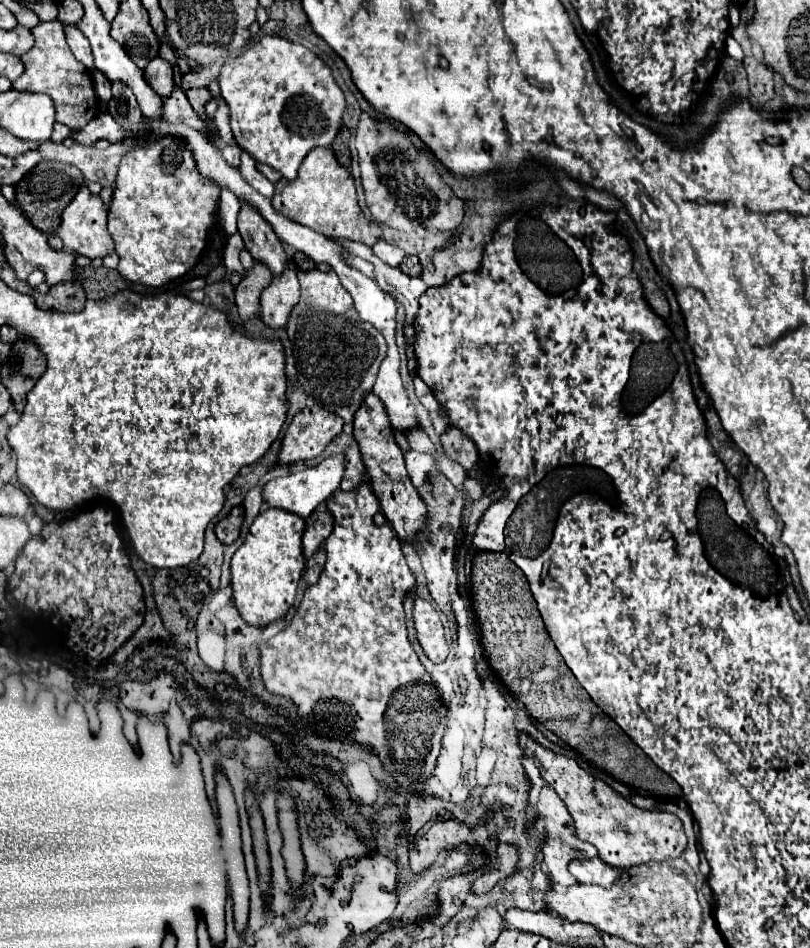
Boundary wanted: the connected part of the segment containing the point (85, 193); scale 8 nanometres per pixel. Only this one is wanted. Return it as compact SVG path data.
M80 187L76 197L72 199L72 203L62 211L62 225L56 233L64 241L64 251L78 253L88 259L98 259L98 257L102 259L102 257L110 255L114 251L114 243L106 229L106 215L108 215L108 211L106 211L106 205L102 203L102 199L98 195L92 195L86 187Z

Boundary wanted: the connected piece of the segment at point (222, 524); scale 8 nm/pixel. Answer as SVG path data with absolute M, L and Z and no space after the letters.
M234 507L228 513L228 517L224 517L222 521L218 521L216 527L214 527L214 535L218 537L218 541L224 543L224 545L234 543L238 539L238 535L240 535L242 519L244 519L244 509L242 507Z

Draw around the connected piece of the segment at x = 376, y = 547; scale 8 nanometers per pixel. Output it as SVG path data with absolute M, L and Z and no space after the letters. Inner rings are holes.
M362 481L356 489L352 491L334 491L334 495L326 501L326 507L328 511L334 515L334 529L332 533L328 535L328 539L324 541L324 547L326 547L326 565L320 573L320 579L316 585L312 587L306 587L304 589L304 597L300 601L300 607L296 609L296 615L292 617L290 625L280 631L278 635L274 635L266 647L262 647L260 651L260 671L262 671L262 679L264 679L264 685L268 689L268 693L274 693L274 695L282 695L282 697L288 697L290 701L294 701L300 709L312 709L314 713L318 713L318 719L324 721L324 727L320 729L320 733L324 729L330 729L330 727L338 727L338 729L330 729L330 735L340 739L340 741L354 741L354 743L360 743L364 747L368 747L374 755L378 755L378 759L382 759L382 765L386 769L388 775L400 779L402 775L408 777L408 789L414 787L414 791L418 795L424 793L426 789L426 783L424 779L432 775L434 767L436 767L436 759L440 755L440 749L442 749L442 735L444 735L444 729L446 729L446 703L438 691L438 687L434 685L430 673L424 669L424 665L420 663L416 651L412 649L410 641L408 641L408 629L406 629L406 615L404 615L404 599L408 593L412 593L416 589L416 579L412 575L412 571L408 569L406 565L406 559L402 555L402 547L400 547L400 541L396 537L396 533L392 531L390 525L382 525L378 527L372 517L376 515L378 511L378 501L372 493L372 487L368 481Z

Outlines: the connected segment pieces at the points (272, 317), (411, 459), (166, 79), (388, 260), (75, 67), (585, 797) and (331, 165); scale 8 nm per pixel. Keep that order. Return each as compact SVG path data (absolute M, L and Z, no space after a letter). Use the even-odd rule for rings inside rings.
M288 265L280 277L274 277L270 287L262 293L262 321L270 329L284 329L290 319L290 311L300 299L300 285L294 265Z
M418 451L404 453L404 459L406 459L406 467L408 467L408 473L410 473L412 485L418 489L426 481L428 471L432 469L434 461L432 461L430 455L424 455L424 453L418 453Z
M156 57L154 61L150 61L144 69L144 79L146 83L162 97L166 99L172 91L174 91L174 81L172 81L172 67L168 61L164 61L162 57Z
M378 241L374 247L374 253L386 263L386 265L390 265L390 267L400 267L400 263L402 263L402 259L404 259L404 251L400 249L400 247L394 247L394 245L388 245L386 241Z
M58 19L38 23L32 29L32 35L36 43L26 55L20 57L24 63L24 73L12 83L12 89L48 95L56 107L56 121L66 125L70 131L80 131L98 115L98 97L94 93L92 77L88 77L88 69L72 55L70 47L66 45L64 25Z
M522 735L524 753L536 763L542 779L556 789L558 797L564 801L568 813L574 819L576 835L598 849L598 857L620 871L628 871L638 863L666 861L670 857L680 857L686 849L686 835L682 821L666 811L644 811L616 793L608 783L584 771L574 759L554 753L534 741L530 735Z
M328 147L312 149L306 155L306 159L302 161L302 165L298 169L298 177L294 181L280 179L276 183L272 207L278 213L286 215L288 219L294 219L296 223L302 223L332 239L360 241L360 243L372 247L382 237L382 229L374 221L366 219L358 205L352 175L338 165L332 149L328 149Z

